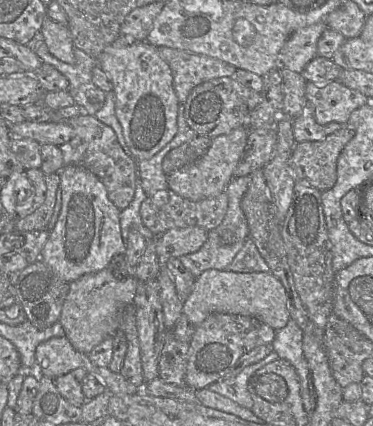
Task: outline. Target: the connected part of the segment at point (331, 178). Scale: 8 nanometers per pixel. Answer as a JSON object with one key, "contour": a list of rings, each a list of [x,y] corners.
{"contour":[[[348,124],[323,140],[296,143],[290,171],[296,181],[306,182],[319,191],[331,189],[337,181],[337,161],[355,130]]]}

